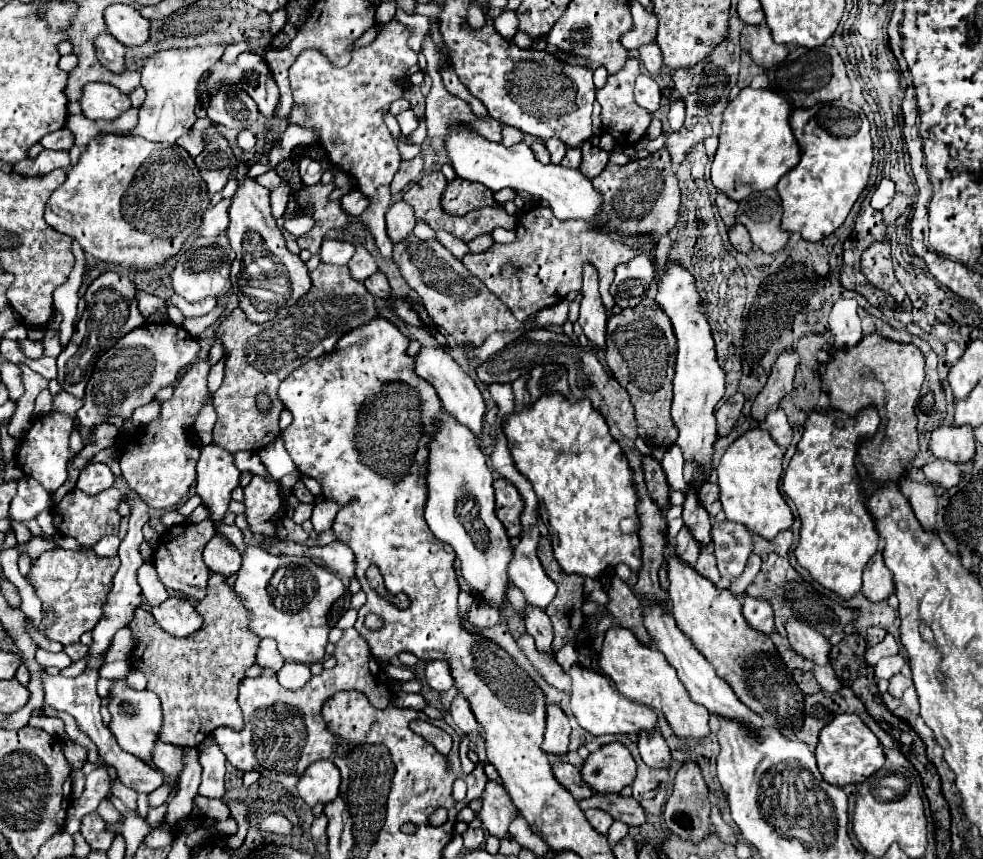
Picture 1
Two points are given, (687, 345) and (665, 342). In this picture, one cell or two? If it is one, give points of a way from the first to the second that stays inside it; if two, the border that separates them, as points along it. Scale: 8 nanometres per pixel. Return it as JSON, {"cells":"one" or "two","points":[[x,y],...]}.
{"cells":"two","points":[[655,299],[656,303],[662,308],[662,311],[670,318],[677,339],[671,408],[672,419],[676,424]]}

